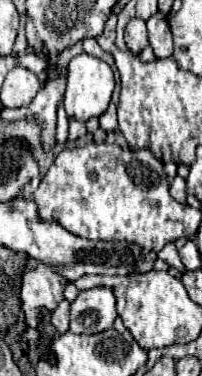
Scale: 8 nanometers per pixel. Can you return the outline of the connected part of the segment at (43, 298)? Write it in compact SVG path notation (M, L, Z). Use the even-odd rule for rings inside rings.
M28 259L26 273L22 277L22 309L24 307L46 307L48 311L54 311L58 303L64 299L62 289L66 285L66 279L58 279L50 267L42 267L36 259Z

